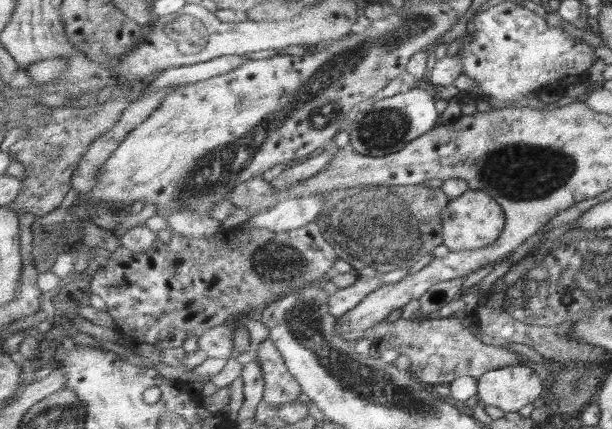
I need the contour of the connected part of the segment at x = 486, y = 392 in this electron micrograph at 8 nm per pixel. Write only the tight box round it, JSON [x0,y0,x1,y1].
[477,365,542,413]

